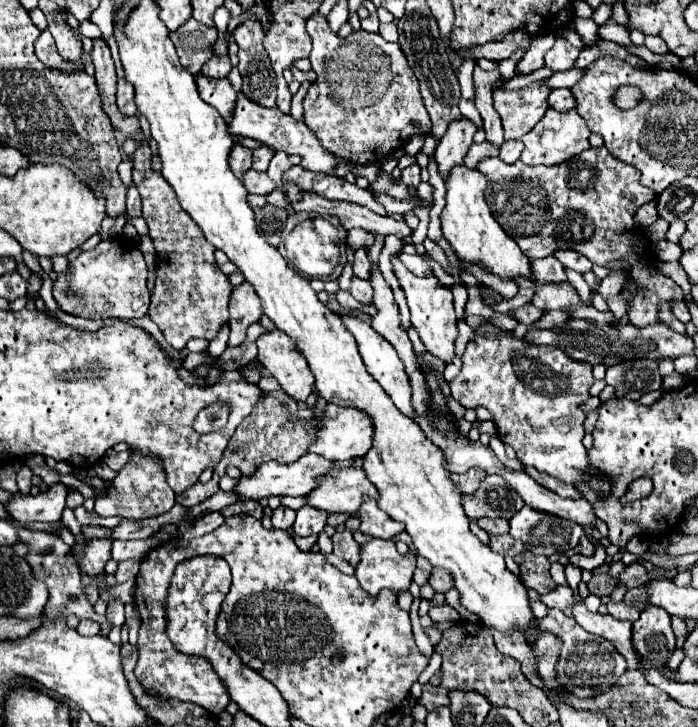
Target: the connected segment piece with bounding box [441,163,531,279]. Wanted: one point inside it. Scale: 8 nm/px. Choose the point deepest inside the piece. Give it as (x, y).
(467, 223)

